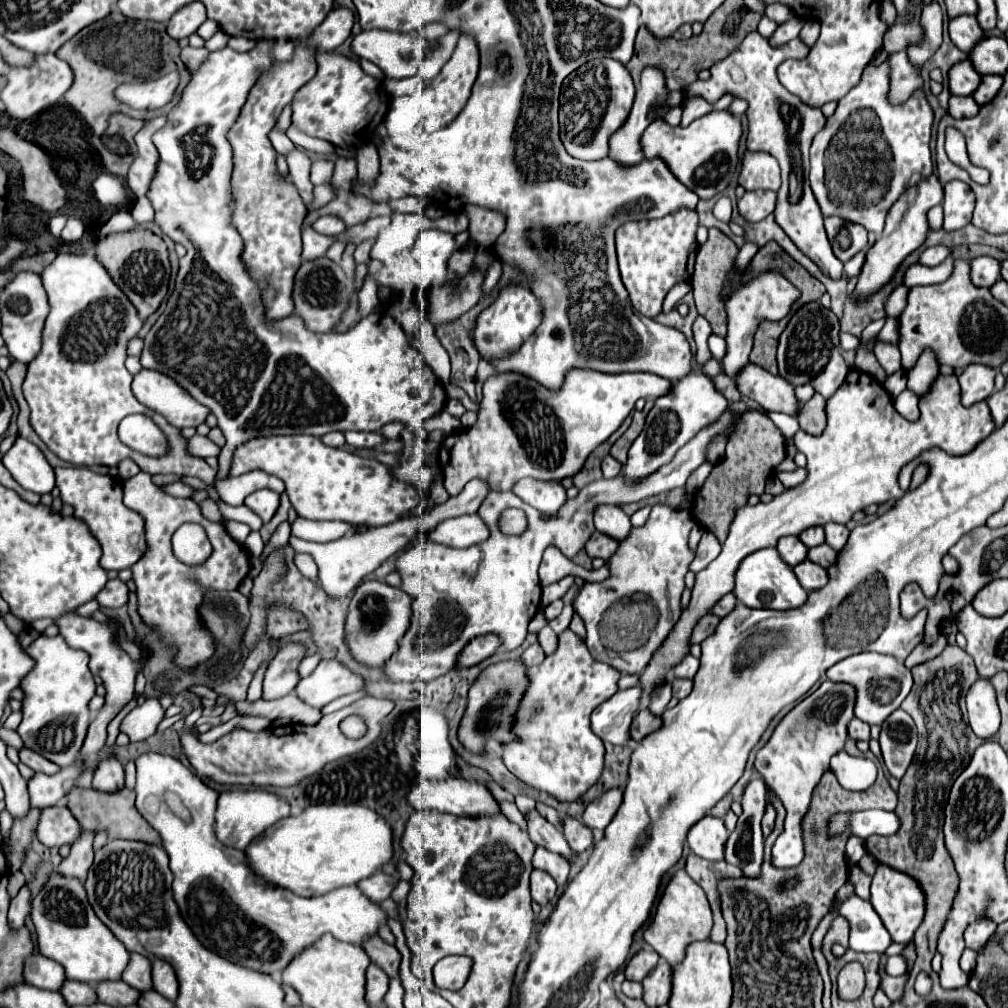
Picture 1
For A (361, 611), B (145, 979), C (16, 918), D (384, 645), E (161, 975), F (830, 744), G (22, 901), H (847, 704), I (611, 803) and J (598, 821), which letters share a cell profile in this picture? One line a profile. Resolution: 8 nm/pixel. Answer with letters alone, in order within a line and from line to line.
A D
B
C G
E
F H
I J

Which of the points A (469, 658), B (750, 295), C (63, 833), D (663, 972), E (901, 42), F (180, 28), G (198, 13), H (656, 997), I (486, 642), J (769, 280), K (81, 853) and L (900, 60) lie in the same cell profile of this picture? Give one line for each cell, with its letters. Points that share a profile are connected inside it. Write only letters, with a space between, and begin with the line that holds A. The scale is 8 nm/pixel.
A I
B J
C
D H
E
F G
K
L

